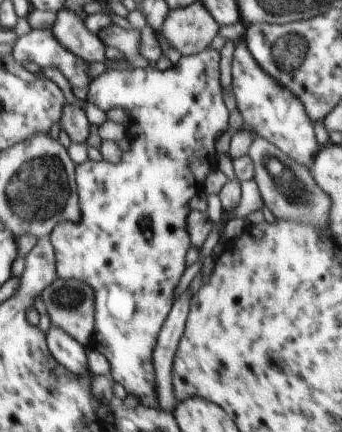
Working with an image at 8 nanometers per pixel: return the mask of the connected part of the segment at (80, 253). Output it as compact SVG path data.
M207 48L205 51L194 56L182 56L176 65L172 65L169 69L161 71L154 64L146 68L126 68L120 69L118 66L108 66L108 68L100 76L91 81L87 102L94 103L97 107L107 111L114 108L123 108L130 115L129 136L130 149L122 153L121 161L117 164L110 163L104 158L101 161L87 160L77 165L77 188L78 188L78 203L81 206L80 217L75 222L61 222L54 227L49 235L49 240L54 244L54 251L57 254L57 277L62 280L81 280L88 283L95 294L95 327L97 332L93 337L93 348L100 351L110 363L111 376L114 382L120 383L126 389L128 394L135 395L139 404L145 407L161 410L158 402L158 385L157 372L154 370L154 351L157 349L158 337L161 334L162 327L166 323L166 319L173 309L173 293L177 283L181 281L187 265L187 251L192 243L187 235L189 227L189 217L193 213L189 209L189 202L195 194L200 194L200 186L197 181L199 177L193 173L191 169L191 157L195 161L203 161L203 159L213 159L215 157L215 140L219 135L228 131L228 121L230 113L223 102L222 87L219 83L219 60L221 54L219 51L212 48Z

